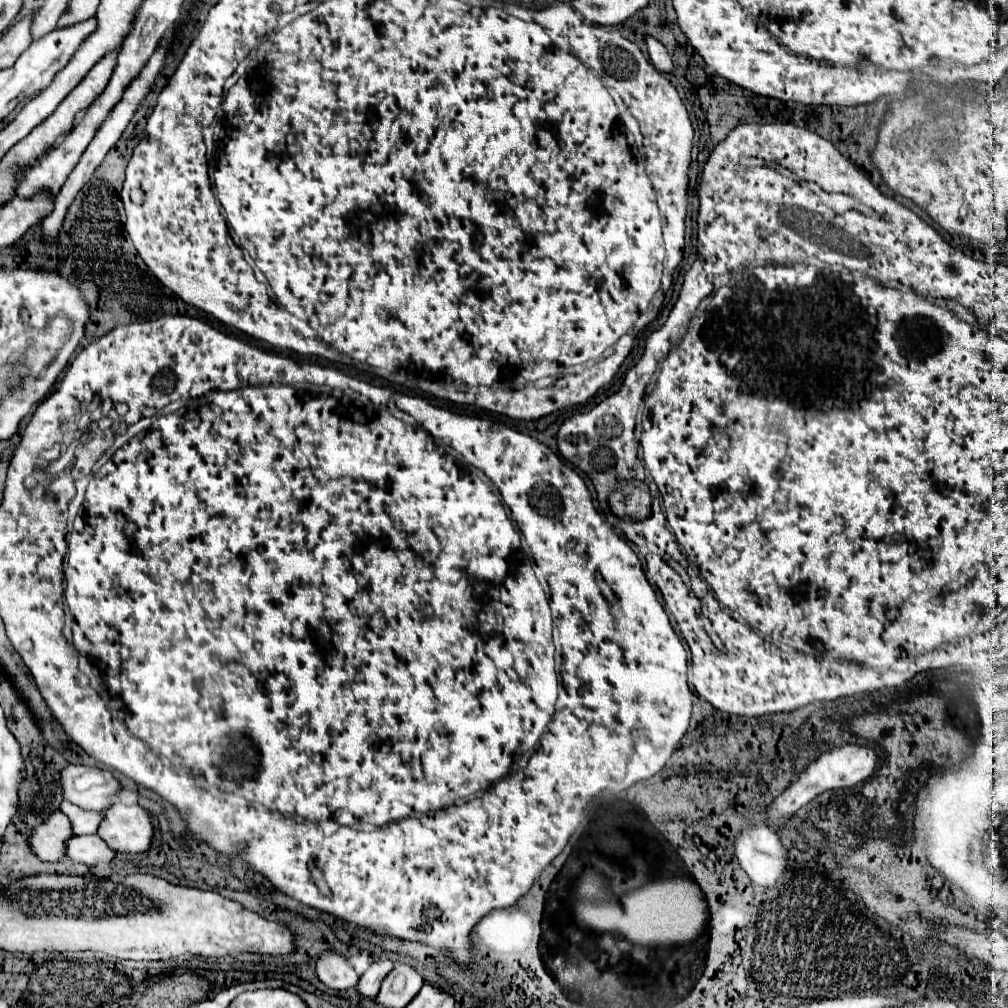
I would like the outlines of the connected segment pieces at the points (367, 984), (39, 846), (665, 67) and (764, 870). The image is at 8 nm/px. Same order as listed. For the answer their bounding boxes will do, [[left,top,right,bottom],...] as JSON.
[[356,959,394,999],[28,811,72,861],[646,37,674,75],[734,823,788,889]]

